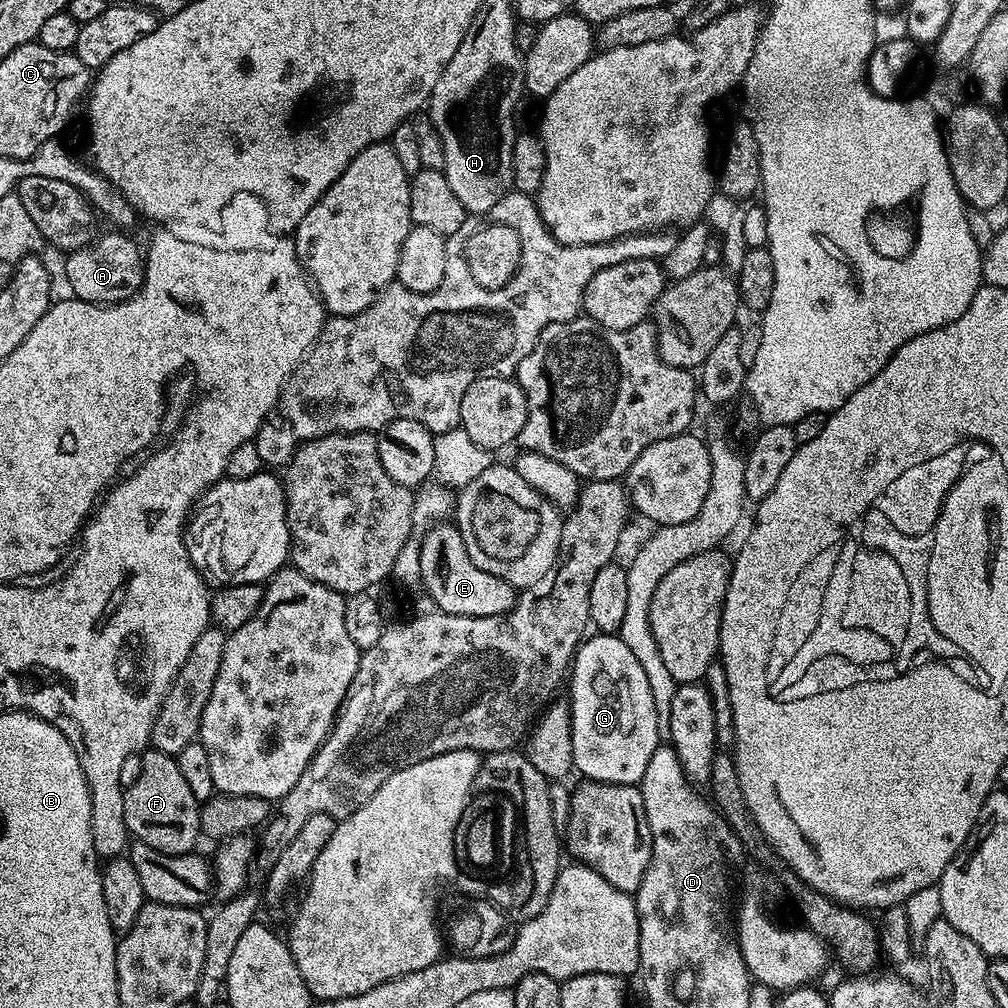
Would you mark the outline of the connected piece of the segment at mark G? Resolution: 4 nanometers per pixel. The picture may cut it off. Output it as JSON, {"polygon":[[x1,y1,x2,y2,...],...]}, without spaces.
{"polygon":[[592,634,581,643,576,650,576,655,572,657,570,665,570,680,572,685,568,688,567,699,570,701,572,711,572,738,573,738,573,758,572,762,575,771,581,772,585,781,597,780,603,784,634,784,639,785,642,774,646,774,646,765,650,762,650,754,659,748,662,741,658,738,658,714,654,714,654,697,650,695,650,682,646,682,646,674,642,671,638,658,634,658,634,653,622,642,616,634]]}

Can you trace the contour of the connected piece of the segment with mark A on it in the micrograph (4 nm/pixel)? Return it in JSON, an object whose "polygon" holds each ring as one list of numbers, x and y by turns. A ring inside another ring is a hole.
{"polygon":[[109,230,105,236,97,235,91,243,67,253,68,261,64,264,64,276,68,279,68,288,77,300,85,300,88,304,121,304,140,290,144,281,145,253,131,240,131,235,120,230]]}

